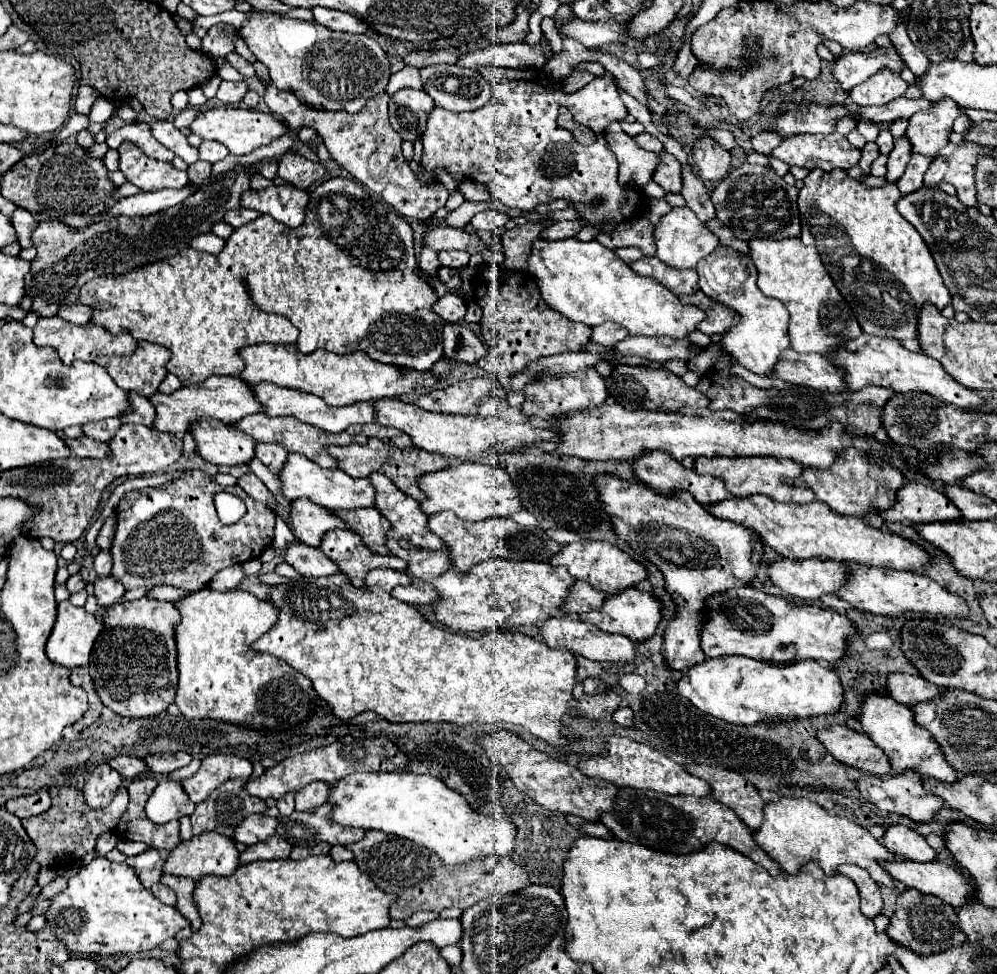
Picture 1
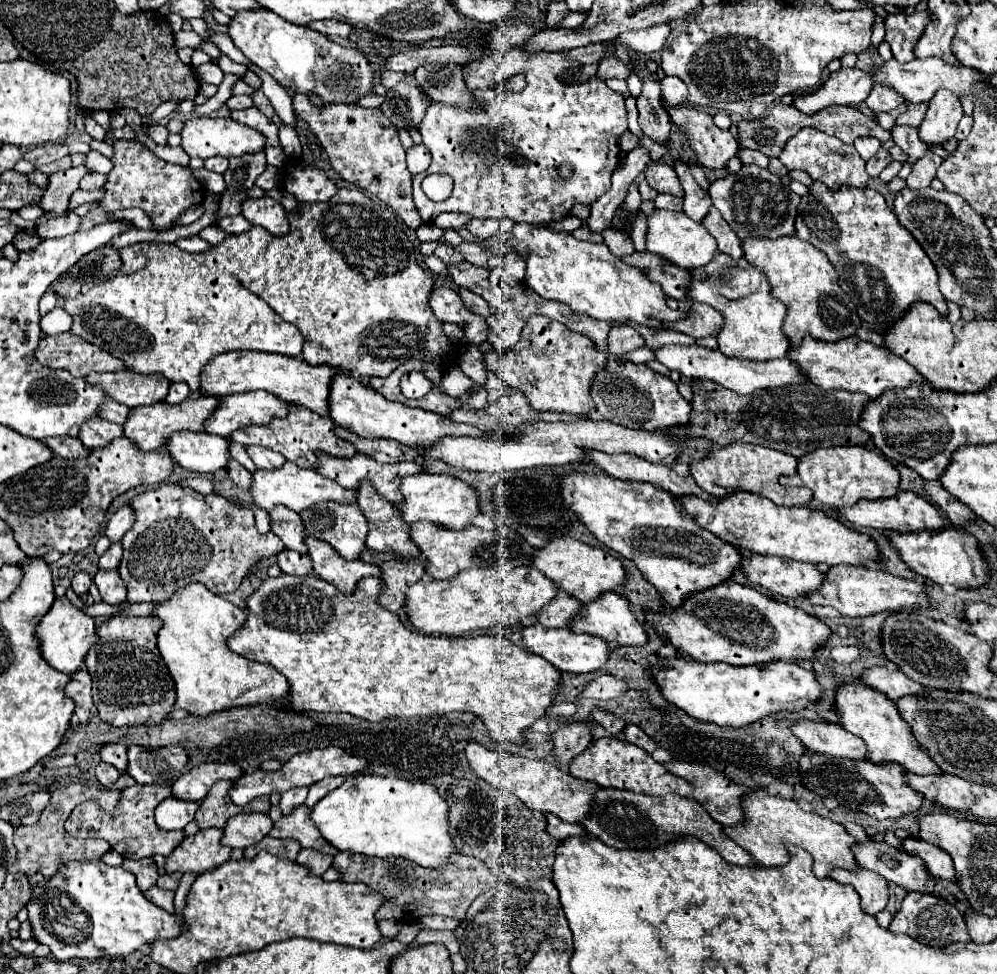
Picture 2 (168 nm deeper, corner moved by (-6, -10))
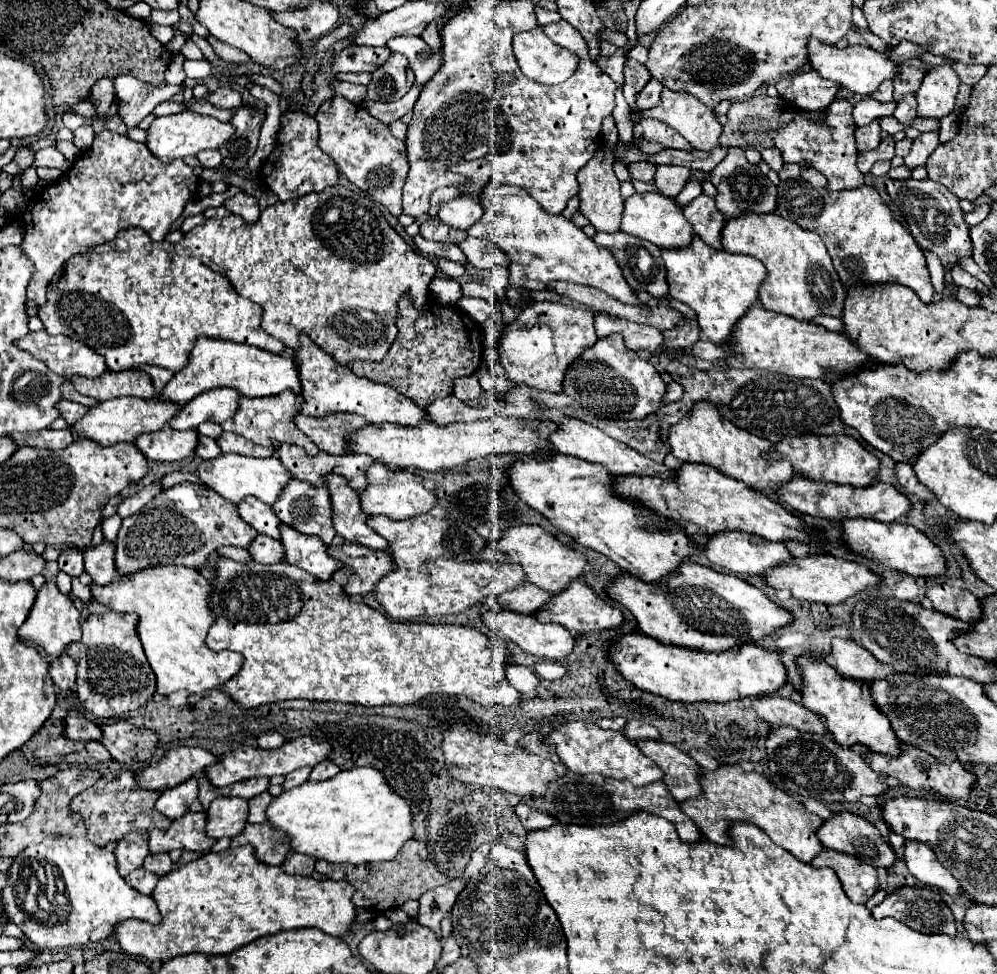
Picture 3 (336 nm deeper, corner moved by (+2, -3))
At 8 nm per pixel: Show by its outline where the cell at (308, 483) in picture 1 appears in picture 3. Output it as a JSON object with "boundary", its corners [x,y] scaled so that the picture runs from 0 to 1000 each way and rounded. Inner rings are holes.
{"boundary":[[[221,466],[213,472],[203,472],[199,476],[197,489],[201,491],[201,495],[205,499],[213,501],[223,511],[227,511],[229,515],[235,515],[235,517],[245,513],[247,509],[257,509],[259,513],[273,517],[277,513],[277,509],[281,507],[281,503],[289,497],[289,493],[293,493],[289,483],[285,483],[285,478],[281,478],[281,472],[277,468],[251,470],[251,468],[241,468],[241,466]]]}

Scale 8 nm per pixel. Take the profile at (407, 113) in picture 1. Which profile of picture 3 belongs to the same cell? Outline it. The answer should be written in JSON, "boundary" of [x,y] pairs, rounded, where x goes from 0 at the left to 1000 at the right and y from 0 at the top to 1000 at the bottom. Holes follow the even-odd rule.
{"boundary":[[[393,53],[387,66],[373,74],[373,80],[367,88],[367,101],[377,105],[395,105],[401,103],[413,86],[415,76],[409,68],[409,62],[401,53]]]}

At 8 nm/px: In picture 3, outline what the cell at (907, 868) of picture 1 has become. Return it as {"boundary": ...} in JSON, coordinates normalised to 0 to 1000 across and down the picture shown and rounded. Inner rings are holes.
{"boundary":[[[839,834],[839,836],[835,836],[835,840],[826,842],[824,848],[818,852],[818,858],[822,860],[822,864],[828,871],[855,877],[855,879],[863,881],[865,885],[871,885],[871,887],[875,887],[879,891],[893,891],[899,885],[897,873],[887,864],[887,860],[877,850],[877,846],[873,846],[869,840],[865,840],[861,836],[855,836],[855,834]]]}

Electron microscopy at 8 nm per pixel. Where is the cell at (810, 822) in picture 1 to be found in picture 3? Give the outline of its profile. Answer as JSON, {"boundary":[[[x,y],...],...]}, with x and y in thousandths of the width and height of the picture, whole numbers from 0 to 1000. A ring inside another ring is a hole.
{"boundary":[[[724,784],[718,791],[702,789],[702,807],[704,815],[692,819],[690,823],[680,823],[682,832],[702,850],[708,862],[718,867],[730,867],[730,848],[736,842],[754,844],[766,852],[772,862],[804,885],[812,885],[824,873],[824,864],[818,858],[818,850],[824,846],[824,840],[810,834],[802,823],[774,807],[774,803],[758,793],[746,793],[742,784]]]}

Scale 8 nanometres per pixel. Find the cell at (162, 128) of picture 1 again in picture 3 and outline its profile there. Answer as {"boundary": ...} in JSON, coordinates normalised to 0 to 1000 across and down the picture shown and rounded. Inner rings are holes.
{"boundary":[[[116,78],[114,92],[118,99],[118,119],[128,131],[136,131],[160,105],[171,103],[185,86],[148,88],[134,78]]]}

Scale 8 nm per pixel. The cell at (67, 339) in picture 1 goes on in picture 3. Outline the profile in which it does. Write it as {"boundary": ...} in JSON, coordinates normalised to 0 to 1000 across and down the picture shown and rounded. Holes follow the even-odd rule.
{"boundary":[[[46,339],[28,341],[24,347],[16,349],[16,355],[42,370],[52,382],[64,388],[98,388],[106,382],[104,368],[100,368],[100,363],[62,343],[50,345]]]}

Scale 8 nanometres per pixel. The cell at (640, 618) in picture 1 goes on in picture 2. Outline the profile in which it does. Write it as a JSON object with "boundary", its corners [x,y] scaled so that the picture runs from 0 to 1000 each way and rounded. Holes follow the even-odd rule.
{"boundary":[[[606,609],[602,617],[586,621],[584,629],[572,642],[578,650],[606,654],[614,664],[648,662],[650,652],[632,627],[632,617],[620,609]]]}

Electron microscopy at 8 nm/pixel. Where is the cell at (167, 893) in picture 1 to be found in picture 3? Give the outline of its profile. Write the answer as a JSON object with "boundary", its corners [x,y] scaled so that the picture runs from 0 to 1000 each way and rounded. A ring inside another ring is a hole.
{"boundary":[[[136,891],[132,897],[128,897],[126,901],[124,901],[134,914],[138,914],[138,916],[142,916],[142,918],[152,918],[152,914],[154,914],[154,910],[156,910],[156,906],[158,906],[158,899],[156,897],[152,897],[152,895],[148,895],[148,893],[144,893],[144,891]]]}

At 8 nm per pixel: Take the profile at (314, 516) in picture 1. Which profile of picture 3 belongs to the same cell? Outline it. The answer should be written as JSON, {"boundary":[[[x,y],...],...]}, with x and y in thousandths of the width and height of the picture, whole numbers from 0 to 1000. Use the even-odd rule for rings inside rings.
{"boundary":[[[249,509],[237,517],[237,524],[239,524],[239,530],[247,538],[251,538],[259,548],[267,548],[267,550],[277,552],[277,554],[281,552],[281,546],[279,546],[281,534],[277,532],[275,524],[269,517],[261,515],[259,511]]]}

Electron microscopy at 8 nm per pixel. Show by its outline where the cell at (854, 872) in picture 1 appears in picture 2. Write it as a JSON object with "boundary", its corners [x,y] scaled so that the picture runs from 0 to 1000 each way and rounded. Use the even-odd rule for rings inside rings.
{"boundary":[[[837,892],[832,896],[835,902],[841,907],[851,907],[857,909],[861,919],[865,921],[865,933],[871,939],[881,939],[883,935],[889,933],[891,929],[891,905],[871,892],[861,892],[859,896],[847,894],[847,892]]]}

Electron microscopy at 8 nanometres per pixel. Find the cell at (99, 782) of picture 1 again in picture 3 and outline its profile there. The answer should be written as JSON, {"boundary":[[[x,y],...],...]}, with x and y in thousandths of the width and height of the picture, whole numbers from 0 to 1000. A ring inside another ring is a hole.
{"boundary":[[[88,762],[88,764],[86,764],[86,770],[88,770],[88,774],[90,774],[92,778],[96,778],[96,780],[100,780],[100,782],[110,780],[108,770],[106,770],[100,762]]]}

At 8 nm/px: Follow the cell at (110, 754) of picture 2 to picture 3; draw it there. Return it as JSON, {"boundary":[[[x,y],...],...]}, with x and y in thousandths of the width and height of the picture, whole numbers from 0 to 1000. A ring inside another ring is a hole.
{"boundary":[[[70,729],[64,737],[64,754],[70,760],[82,760],[82,762],[90,762],[90,760],[98,760],[100,762],[100,745],[94,743],[92,739],[88,739],[84,733]]]}

